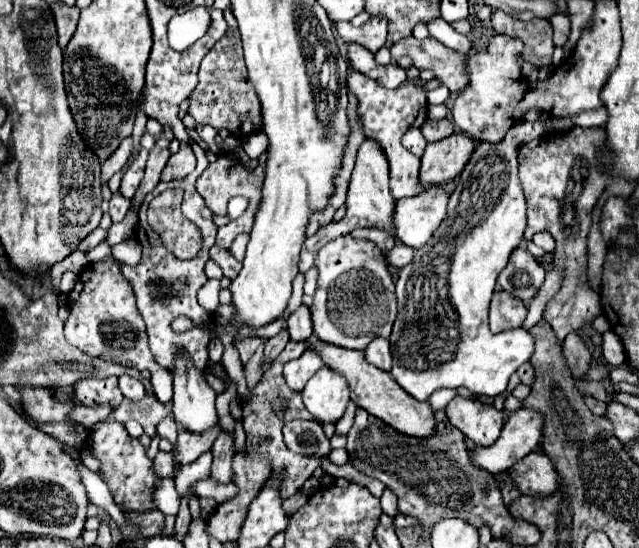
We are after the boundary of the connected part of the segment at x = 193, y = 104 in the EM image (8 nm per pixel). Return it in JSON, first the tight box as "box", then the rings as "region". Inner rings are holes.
{"box":[188,28,262,140],"region":[[[230,28],[228,34],[214,44],[214,48],[204,56],[198,76],[200,76],[200,82],[194,88],[194,92],[188,96],[188,102],[190,102],[188,114],[196,120],[196,124],[210,124],[216,130],[228,128],[230,134],[240,140],[260,130],[262,126],[260,102],[248,80],[238,30]]]}

